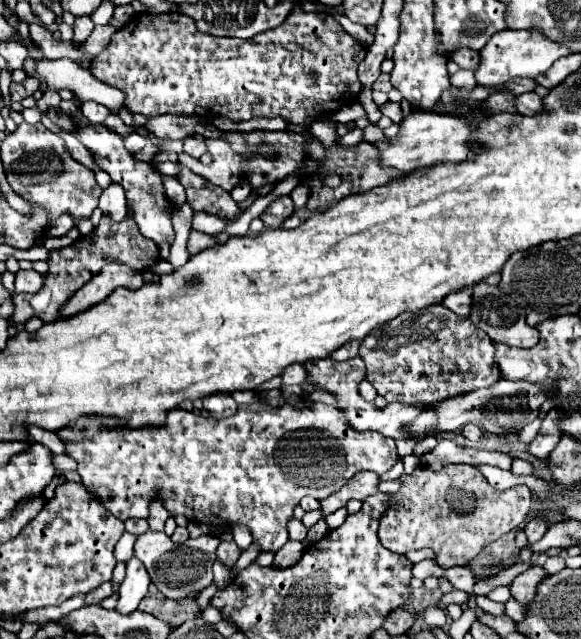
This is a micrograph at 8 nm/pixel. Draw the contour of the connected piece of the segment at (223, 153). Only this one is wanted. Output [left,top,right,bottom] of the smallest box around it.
[178,136,247,192]

